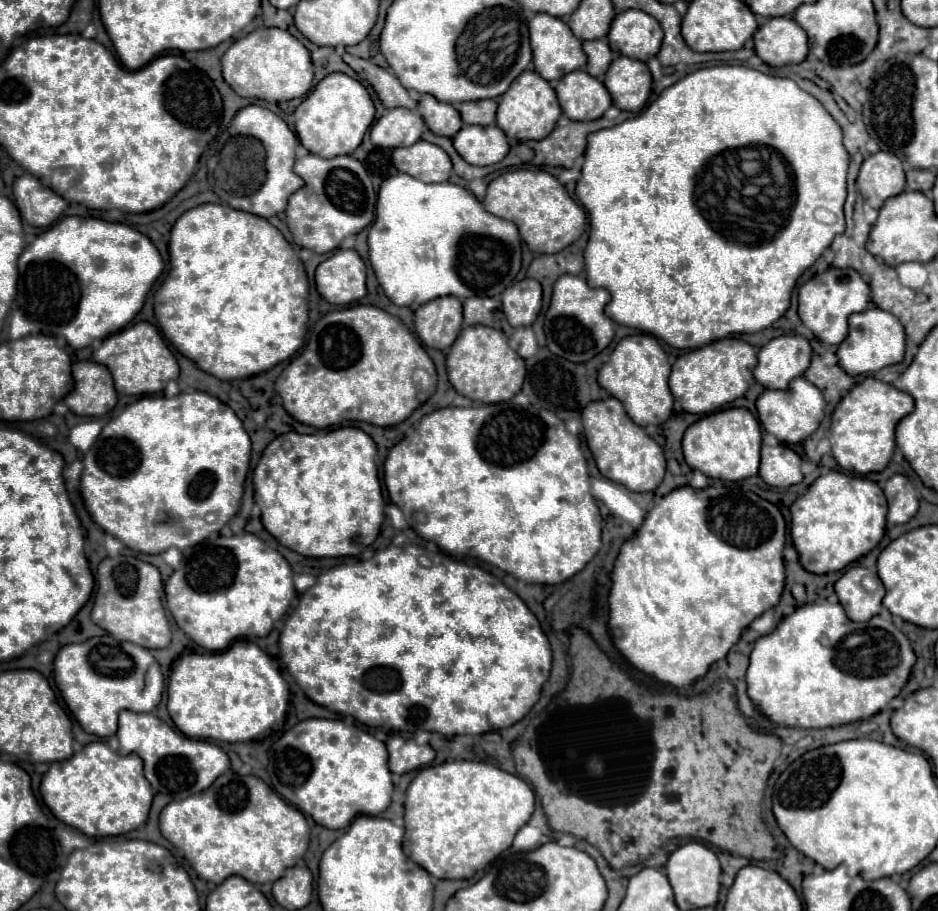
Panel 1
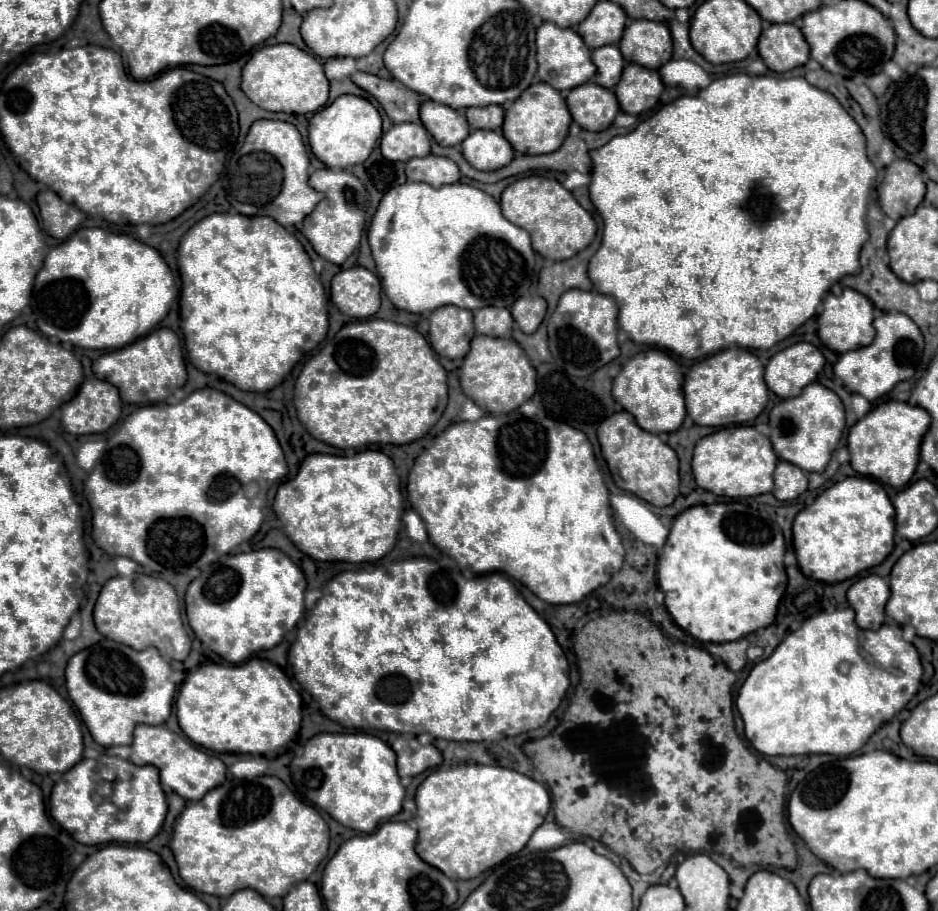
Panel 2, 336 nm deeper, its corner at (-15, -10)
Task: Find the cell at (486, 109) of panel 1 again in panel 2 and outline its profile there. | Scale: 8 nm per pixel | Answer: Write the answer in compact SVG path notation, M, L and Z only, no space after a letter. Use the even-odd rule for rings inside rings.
M489 105L489 107L469 107L467 109L467 121L473 129L501 129L505 119L505 111L499 105Z

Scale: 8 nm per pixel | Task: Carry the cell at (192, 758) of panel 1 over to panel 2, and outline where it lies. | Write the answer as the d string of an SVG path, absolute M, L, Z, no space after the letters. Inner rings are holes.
M137 725L135 727L135 737L131 743L131 763L135 765L155 765L161 775L161 783L173 789L177 795L181 795L187 801L199 801L203 795L211 789L215 789L219 783L223 783L227 767L225 763L209 755L201 749L197 749L193 743L181 739L179 735L167 731L165 727L157 725Z

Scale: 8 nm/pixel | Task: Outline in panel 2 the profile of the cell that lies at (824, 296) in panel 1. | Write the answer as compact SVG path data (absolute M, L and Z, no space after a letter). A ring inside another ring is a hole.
M845 287L841 295L827 295L823 301L823 313L819 315L819 339L825 347L837 353L867 347L875 339L873 329L873 303L859 291Z

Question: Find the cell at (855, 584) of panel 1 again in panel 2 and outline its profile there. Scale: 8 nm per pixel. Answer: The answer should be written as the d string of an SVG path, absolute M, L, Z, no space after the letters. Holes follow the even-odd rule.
M867 575L853 583L847 591L847 599L855 611L855 623L861 629L877 631L883 625L885 603L889 597L888 581L879 575Z

